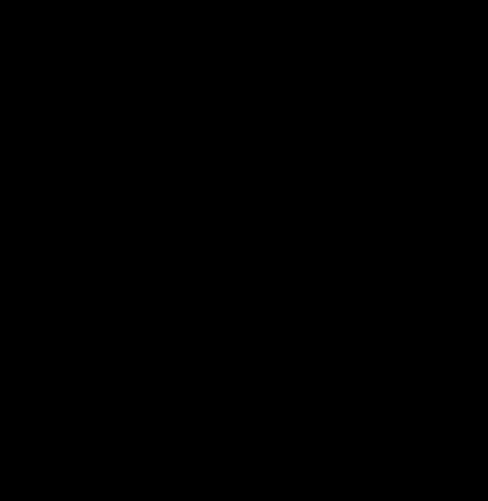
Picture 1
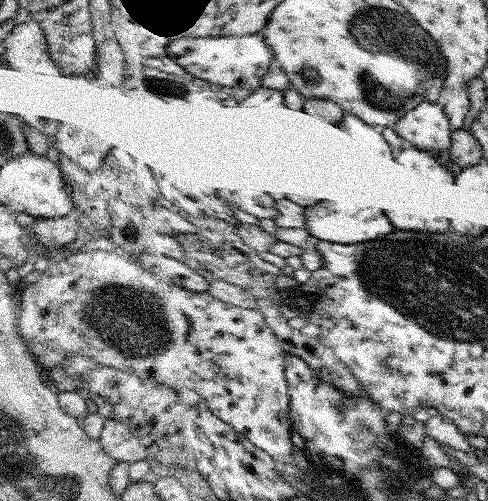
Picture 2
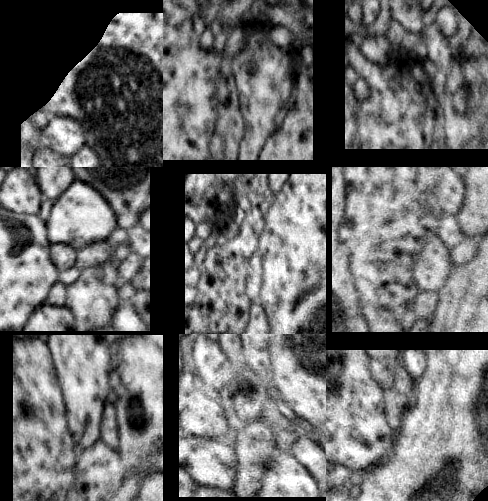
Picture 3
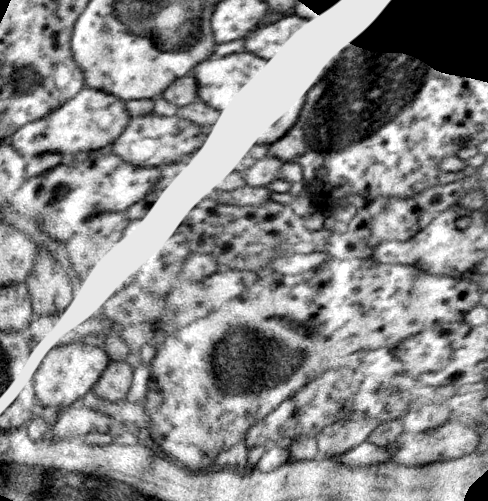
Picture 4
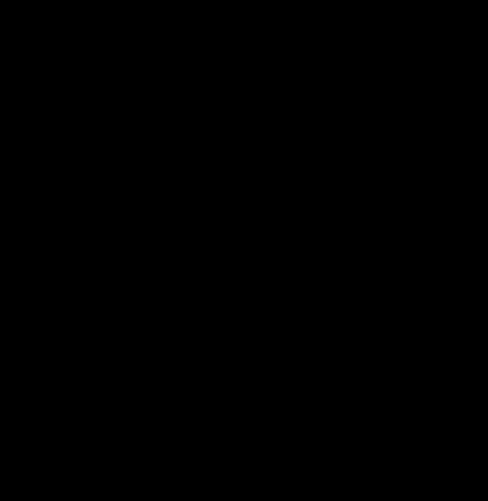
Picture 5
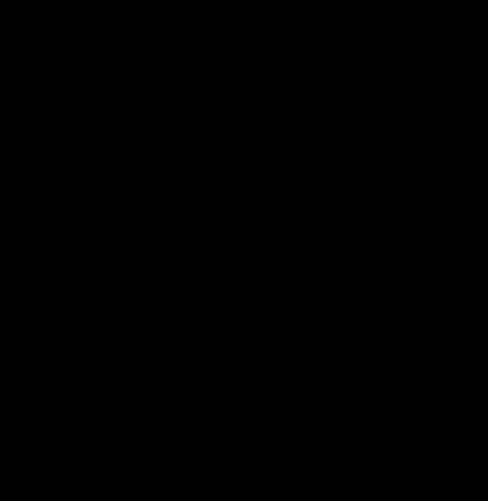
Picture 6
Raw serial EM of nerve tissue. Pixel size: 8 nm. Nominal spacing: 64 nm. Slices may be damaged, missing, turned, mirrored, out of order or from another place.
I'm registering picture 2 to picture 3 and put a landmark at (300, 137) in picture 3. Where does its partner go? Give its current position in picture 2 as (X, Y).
(271, 430)

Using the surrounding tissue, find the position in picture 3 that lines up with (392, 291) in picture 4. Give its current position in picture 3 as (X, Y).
(308, 190)

